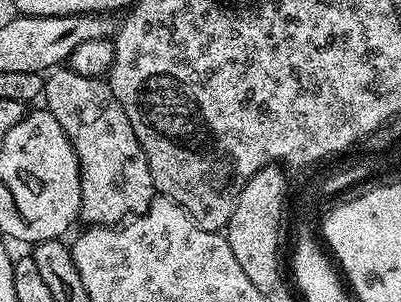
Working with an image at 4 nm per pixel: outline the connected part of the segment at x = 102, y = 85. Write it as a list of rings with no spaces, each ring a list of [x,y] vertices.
[[[60,66],[47,73],[42,100],[48,103],[46,110],[58,118],[58,126],[62,126],[66,138],[70,138],[80,163],[80,220],[88,226],[119,226],[133,214],[147,212],[157,195],[150,178],[150,166],[146,166],[146,154],[142,154],[142,146],[138,138],[134,138],[134,126],[130,126],[130,118],[126,118],[126,110],[122,110],[118,98],[114,98],[107,79],[86,78],[70,67]]]

